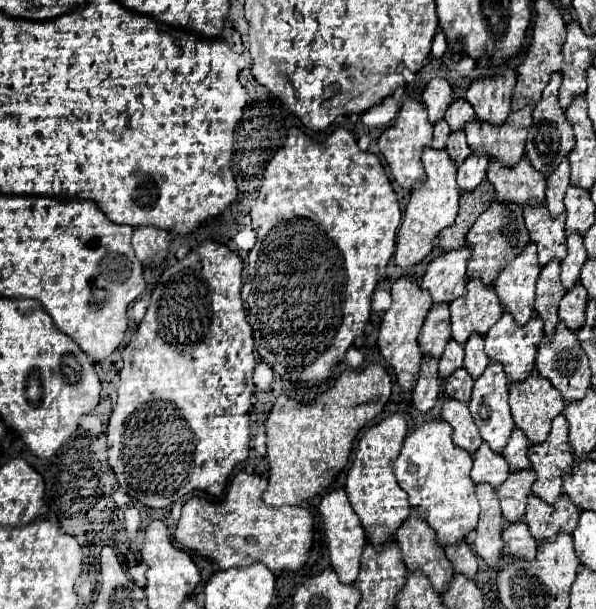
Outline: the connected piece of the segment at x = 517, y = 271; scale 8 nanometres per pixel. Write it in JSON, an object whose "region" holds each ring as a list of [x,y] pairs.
{"region":[[[529,241],[523,251],[499,271],[495,279],[495,289],[503,307],[513,313],[519,325],[529,321],[533,313],[535,283],[541,271],[537,265],[537,245]]]}

